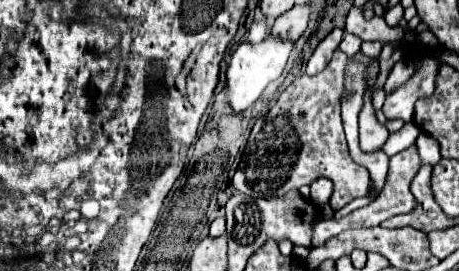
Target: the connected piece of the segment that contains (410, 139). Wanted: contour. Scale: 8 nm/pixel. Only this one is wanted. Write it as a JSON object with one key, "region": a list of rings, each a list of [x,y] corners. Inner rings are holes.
{"region":[[[410,122],[410,124],[406,124],[402,130],[390,134],[390,138],[388,138],[388,142],[384,144],[382,150],[384,150],[388,156],[392,156],[392,154],[396,154],[396,152],[400,152],[400,150],[406,150],[406,148],[410,148],[410,146],[416,142],[418,134],[420,134],[418,126]]]}

